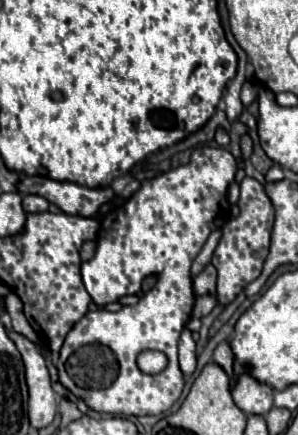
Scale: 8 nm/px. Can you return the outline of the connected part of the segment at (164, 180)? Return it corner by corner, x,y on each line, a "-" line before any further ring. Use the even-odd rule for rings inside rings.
201,146
192,153
188,164
172,168
151,180
143,180
141,188
125,204
109,210
101,218
97,252
91,260
83,262
83,266
81,266
81,278
83,278
83,284
85,284
89,296
95,302
117,302
121,296
140,292
141,282
149,276
157,276
157,284
135,306
123,306
119,312
107,312
107,310
87,312
65,338
65,344
63,344
57,360
59,382
77,398
85,400
85,404
91,410
101,412
101,414
145,416
145,414
161,414
179,400
183,386
185,386
185,376
183,376
183,370
179,368
177,342
179,342
181,330
191,320
191,312
193,312
193,304
195,304
195,292
193,292
189,268
191,268
193,258
203,248
207,236
213,230
221,228
225,224
225,220
229,218
227,186
229,186
229,180
235,178
235,172
237,172
237,162
231,152
227,152
225,148
-
143,350
165,352
165,356
169,360
167,368
159,374
141,372
137,366
137,356
-
107,386
111,386
111,388
107,388
-
81,388
107,388
107,390
81,390

